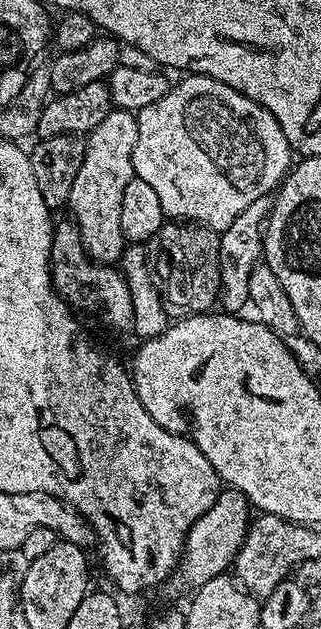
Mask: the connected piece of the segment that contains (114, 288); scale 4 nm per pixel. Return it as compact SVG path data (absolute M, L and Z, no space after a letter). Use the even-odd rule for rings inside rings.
M66 221L55 226L51 245L51 279L55 281L55 289L68 306L76 311L84 310L115 330L128 329L133 320L133 300L129 284L114 265L94 262L85 252L79 229L75 227L74 221Z

